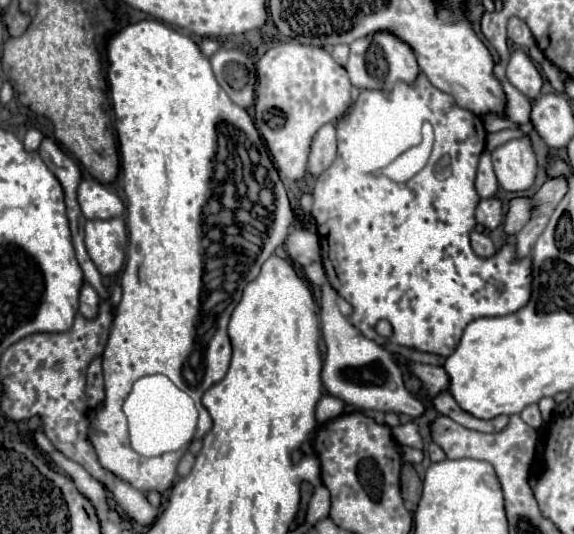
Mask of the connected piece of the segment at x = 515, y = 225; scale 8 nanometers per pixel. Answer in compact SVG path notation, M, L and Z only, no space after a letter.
M525 196L511 198L509 200L509 210L507 210L507 216L505 216L503 230L507 234L521 232L521 228L529 222L531 212L533 212L533 198L525 198Z

